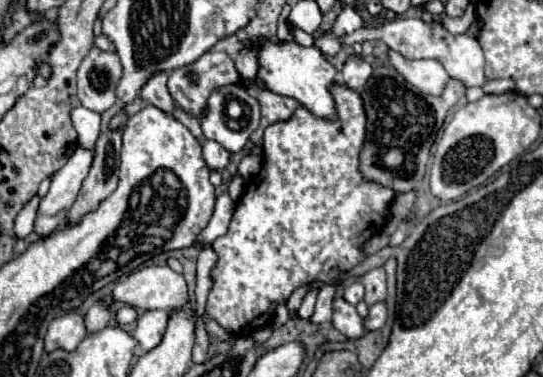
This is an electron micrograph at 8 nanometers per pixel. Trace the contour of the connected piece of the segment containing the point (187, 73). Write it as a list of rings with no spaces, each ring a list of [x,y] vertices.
[[[205,52],[197,62],[177,68],[169,74],[169,82],[167,88],[173,96],[173,100],[177,102],[177,106],[181,106],[183,110],[191,110],[195,114],[201,114],[209,94],[217,88],[217,86],[225,86],[225,84],[237,84],[239,82],[239,72],[233,64],[233,60],[229,58],[229,54],[225,52]]]

